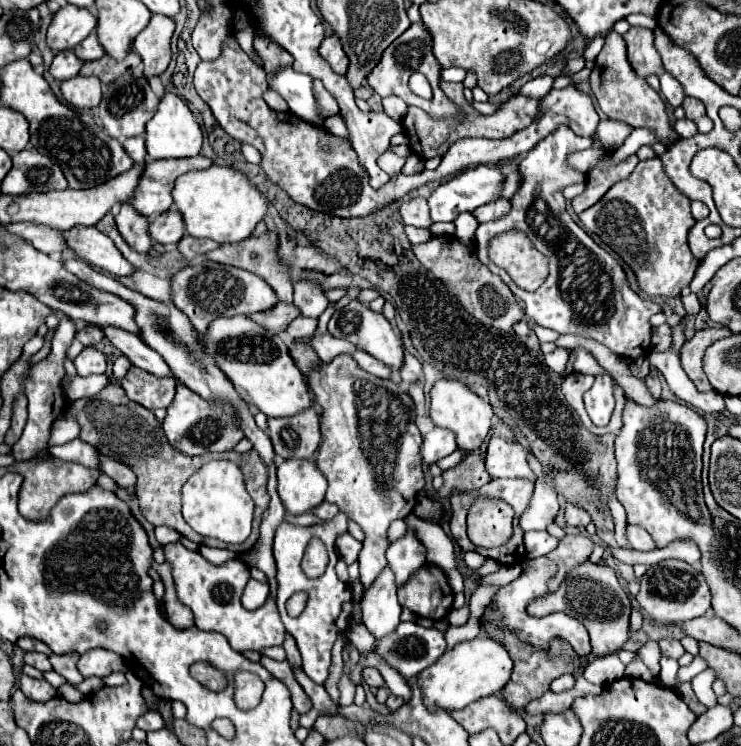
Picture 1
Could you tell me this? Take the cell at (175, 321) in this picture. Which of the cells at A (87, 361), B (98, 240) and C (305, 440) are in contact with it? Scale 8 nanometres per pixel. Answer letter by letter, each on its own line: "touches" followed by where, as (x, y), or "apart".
A: apart
B: touches (92, 266)
C: touches (271, 442)

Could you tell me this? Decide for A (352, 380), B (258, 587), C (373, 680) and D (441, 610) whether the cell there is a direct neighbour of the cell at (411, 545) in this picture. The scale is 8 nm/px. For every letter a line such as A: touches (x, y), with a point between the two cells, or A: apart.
A: touches (385, 553)
B: apart
C: apart
D: touches (411, 573)

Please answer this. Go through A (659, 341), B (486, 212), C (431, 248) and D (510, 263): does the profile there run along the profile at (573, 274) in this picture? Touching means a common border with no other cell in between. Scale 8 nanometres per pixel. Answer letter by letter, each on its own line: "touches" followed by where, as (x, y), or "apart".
A: touches (650, 340)
B: touches (500, 216)
C: touches (500, 279)
D: touches (506, 272)

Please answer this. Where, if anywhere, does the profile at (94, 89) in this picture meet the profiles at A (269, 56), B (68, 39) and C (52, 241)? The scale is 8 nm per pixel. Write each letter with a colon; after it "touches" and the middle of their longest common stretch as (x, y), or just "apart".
A: apart
B: apart
C: apart

